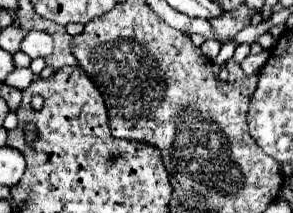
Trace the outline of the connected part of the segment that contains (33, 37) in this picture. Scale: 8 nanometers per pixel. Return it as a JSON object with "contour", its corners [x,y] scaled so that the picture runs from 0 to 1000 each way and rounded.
{"contour":[[[109,141],[96,150],[96,169],[75,188],[68,216],[75,244],[89,244],[102,272],[157,272],[164,254],[177,254],[184,235],[184,188],[164,150],[137,150],[137,141]]]}

